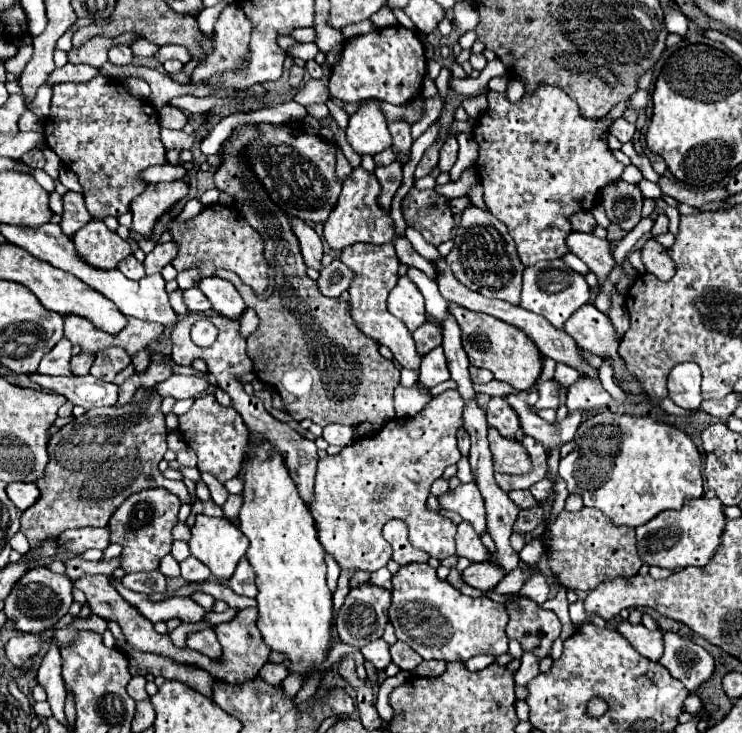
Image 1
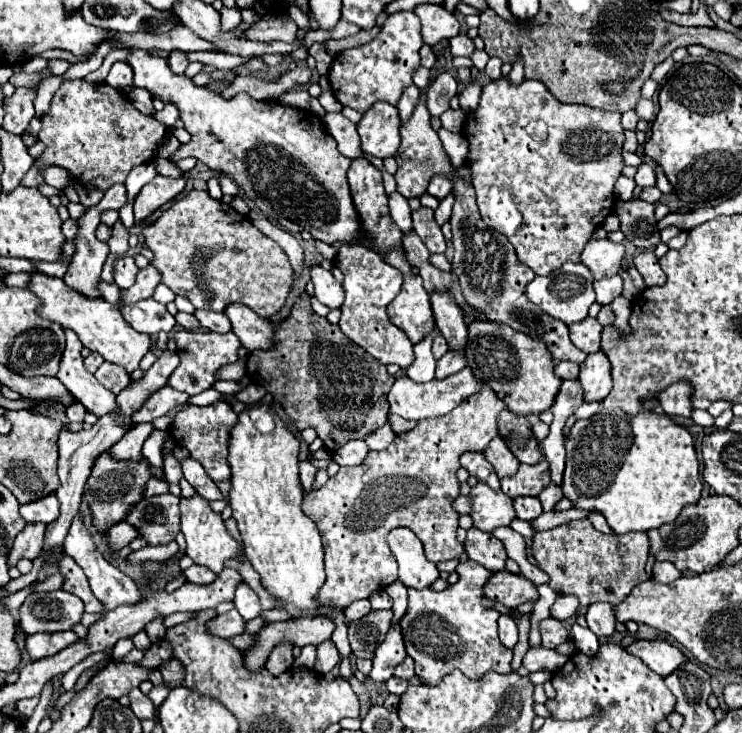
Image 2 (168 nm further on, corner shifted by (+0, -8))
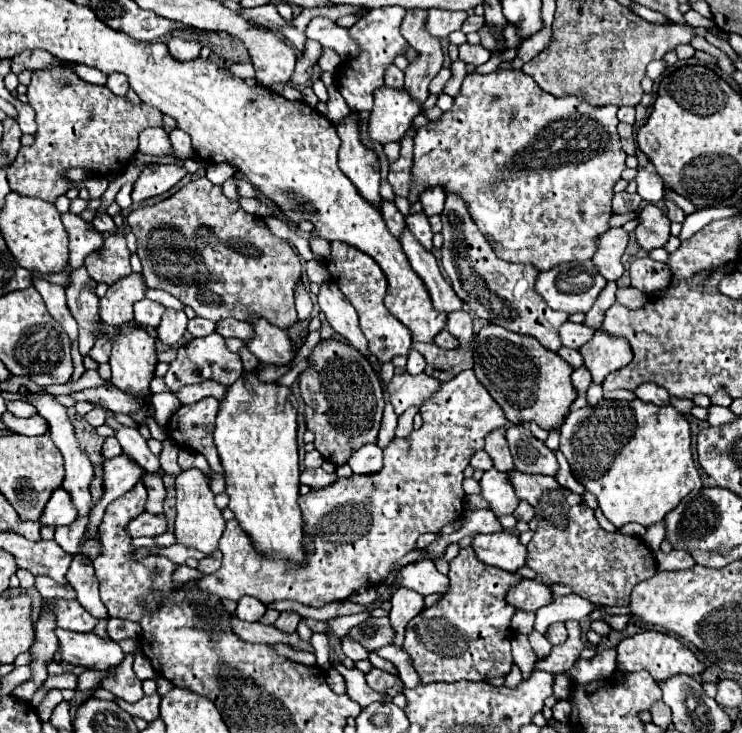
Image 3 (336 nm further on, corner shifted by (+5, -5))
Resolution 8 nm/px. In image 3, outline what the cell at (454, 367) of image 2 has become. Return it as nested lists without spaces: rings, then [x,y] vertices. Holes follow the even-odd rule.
[[[457,310],[455,314],[449,314],[449,320],[447,320],[447,330],[459,338],[459,346],[461,348],[467,348],[469,342],[471,342],[471,336],[473,336],[473,320],[469,316],[469,312],[465,310]]]

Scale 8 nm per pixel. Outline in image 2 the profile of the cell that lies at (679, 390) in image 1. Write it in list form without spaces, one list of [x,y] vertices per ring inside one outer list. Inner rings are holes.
[[[676,381],[658,395],[664,413],[678,417],[690,417],[692,413],[690,397],[692,397],[692,387],[688,385],[688,381]]]

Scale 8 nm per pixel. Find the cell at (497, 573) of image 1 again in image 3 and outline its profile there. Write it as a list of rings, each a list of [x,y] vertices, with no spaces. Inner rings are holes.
[[[527,578],[521,580],[517,586],[513,586],[511,592],[507,594],[507,602],[525,612],[535,612],[541,606],[551,604],[553,598],[555,596],[549,586],[537,580],[527,580]]]

